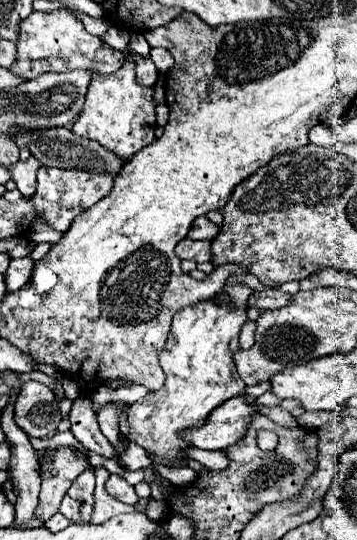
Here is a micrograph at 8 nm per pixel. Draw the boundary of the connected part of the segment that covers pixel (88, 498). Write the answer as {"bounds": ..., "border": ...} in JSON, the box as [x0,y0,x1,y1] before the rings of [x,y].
{"bounds":[69,469,95,521],"border":[[[85,469],[71,485],[69,489],[69,497],[73,497],[75,501],[81,503],[81,515],[85,521],[91,519],[91,511],[93,511],[93,489],[95,489],[95,475],[91,469]]]}

